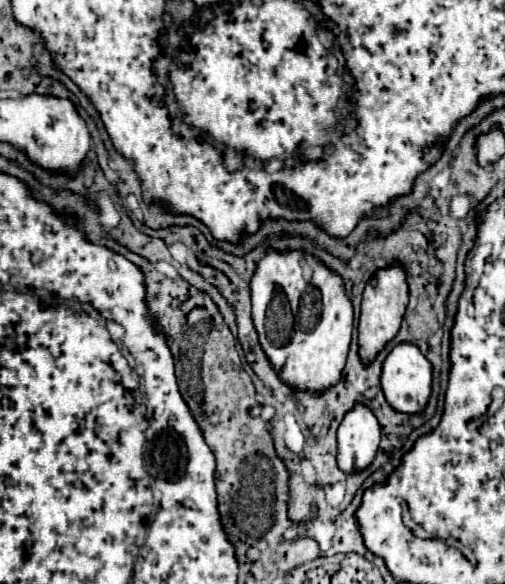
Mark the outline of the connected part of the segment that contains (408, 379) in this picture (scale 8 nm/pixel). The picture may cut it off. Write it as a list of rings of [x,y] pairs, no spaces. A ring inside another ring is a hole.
[[[402,342],[392,348],[382,364],[382,390],[390,406],[398,412],[422,412],[430,398],[430,384],[432,384],[432,366],[424,358],[424,354],[410,342]]]

